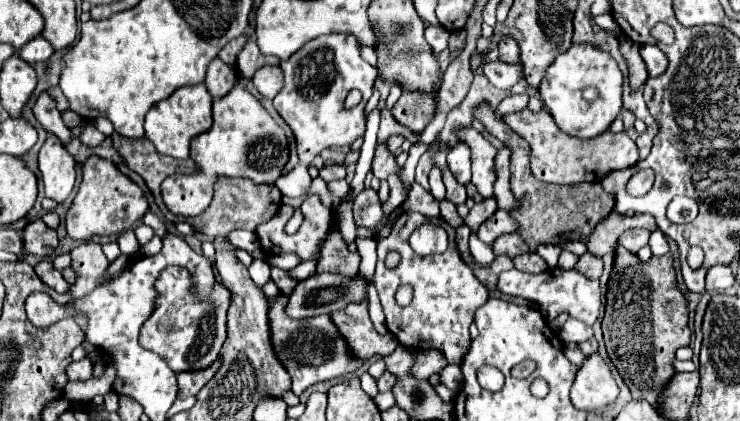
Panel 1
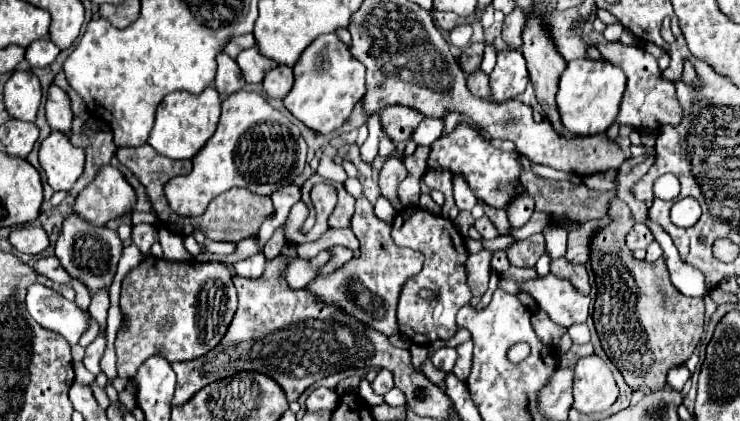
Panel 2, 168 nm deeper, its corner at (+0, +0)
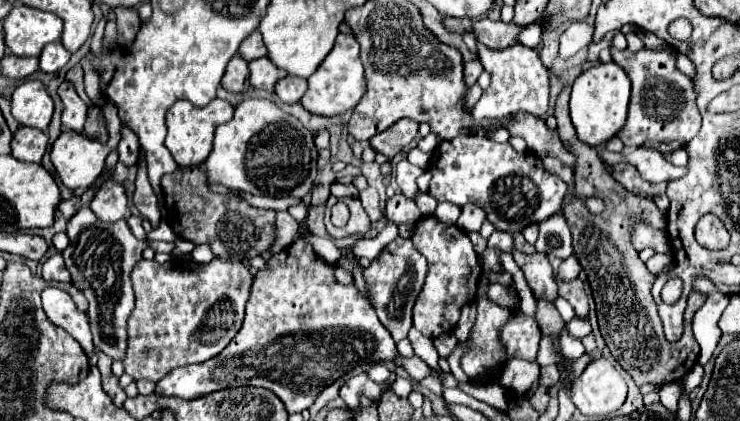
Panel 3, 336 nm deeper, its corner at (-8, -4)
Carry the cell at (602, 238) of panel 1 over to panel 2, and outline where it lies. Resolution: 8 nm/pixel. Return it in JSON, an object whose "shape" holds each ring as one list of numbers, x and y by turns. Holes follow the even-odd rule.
{"shape":[[609,216,601,218,601,220,591,220,581,224,579,228,569,232,569,244,567,244,567,254,565,258,575,262,575,264,583,264,589,260,589,250,591,250,591,236,593,232,597,232,597,228,601,228,603,224,607,224]]}

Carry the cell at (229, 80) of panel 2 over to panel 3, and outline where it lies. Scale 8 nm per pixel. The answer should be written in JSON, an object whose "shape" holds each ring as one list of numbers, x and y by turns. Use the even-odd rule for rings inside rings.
{"shape":[[235,54,231,58,231,62,225,68,221,86,227,92,235,92,235,94,241,94,241,92,245,92,249,88,249,62,243,60,243,56]]}

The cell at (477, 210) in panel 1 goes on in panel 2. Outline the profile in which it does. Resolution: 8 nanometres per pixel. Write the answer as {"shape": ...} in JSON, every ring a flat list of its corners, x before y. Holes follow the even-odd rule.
{"shape":[[481,216,479,220,475,220,475,228,477,228,477,232,481,234,483,240,493,240,493,238,499,236,497,228,493,226,493,222,487,216]]}

